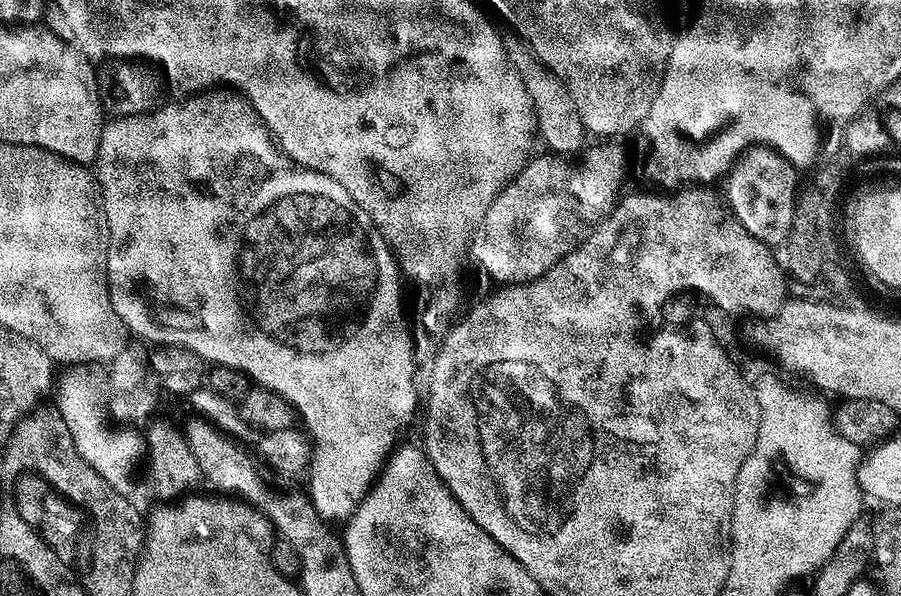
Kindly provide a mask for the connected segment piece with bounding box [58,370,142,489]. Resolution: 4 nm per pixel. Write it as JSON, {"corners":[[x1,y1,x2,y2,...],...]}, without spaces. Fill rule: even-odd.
{"corners":[[68,370,59,377,58,392,60,388,60,405,58,411,66,422,70,434,74,438,74,446,111,488,123,489,124,482,128,476,128,470,135,464,136,459,142,456,142,436,139,431,133,430,128,426,120,426,111,432,104,428,106,421,106,404,103,399,96,400,96,388,92,385,92,380,84,370],[141,446,141,450,140,450]]}

